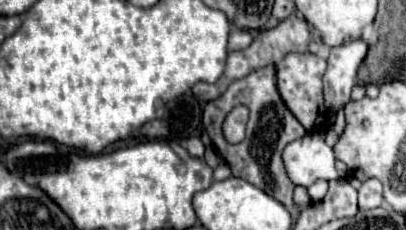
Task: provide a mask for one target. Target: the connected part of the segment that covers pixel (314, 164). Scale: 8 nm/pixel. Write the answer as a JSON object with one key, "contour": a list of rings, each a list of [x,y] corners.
{"contour":[[[306,133],[302,139],[288,143],[282,159],[294,185],[310,187],[318,179],[338,179],[334,151],[320,133]]]}

